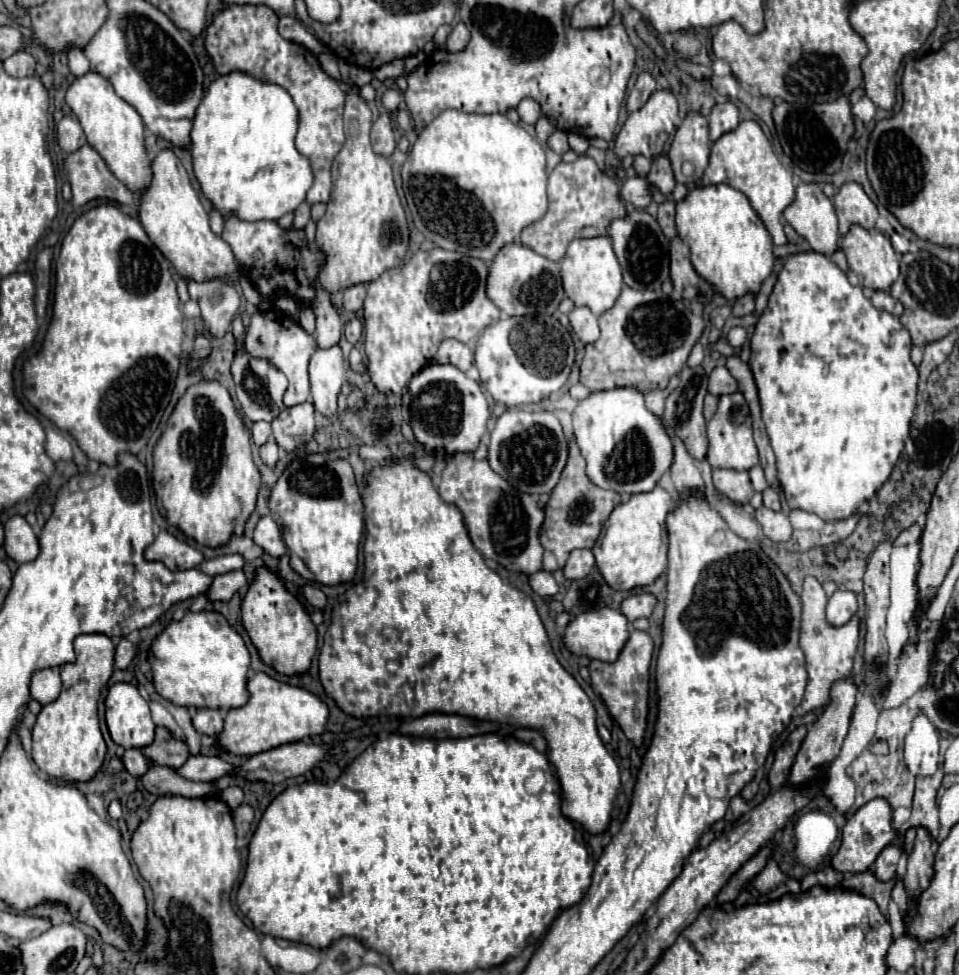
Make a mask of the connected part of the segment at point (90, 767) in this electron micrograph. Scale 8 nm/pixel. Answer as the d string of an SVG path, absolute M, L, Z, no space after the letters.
M80 634L74 640L74 650L76 650L76 662L68 662L60 666L60 678L62 678L62 692L60 696L50 702L44 704L34 730L32 730L32 760L36 762L36 766L54 776L54 778L64 778L66 782L84 782L90 780L98 768L104 762L106 756L106 744L98 726L98 698L102 688L108 684L112 670L114 670L114 644L110 640L110 636L106 634Z

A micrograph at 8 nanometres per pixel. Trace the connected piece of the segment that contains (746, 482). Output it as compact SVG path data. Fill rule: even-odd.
M714 470L712 472L712 480L714 480L714 486L736 504L750 502L752 494L754 494L754 488L752 488L748 472Z

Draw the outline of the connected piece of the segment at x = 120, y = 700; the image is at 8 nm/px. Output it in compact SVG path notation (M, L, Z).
M118 682L110 686L108 696L106 696L106 724L110 730L110 736L116 744L122 748L144 748L150 746L154 740L154 722L150 718L150 708L148 702L140 696L138 688L126 682Z

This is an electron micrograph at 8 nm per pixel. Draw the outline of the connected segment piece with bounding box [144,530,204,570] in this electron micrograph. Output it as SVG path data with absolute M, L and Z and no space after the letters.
M164 530L146 548L144 556L150 562L166 564L166 568L170 568L170 570L194 568L204 560L204 556L196 548L188 546L186 542L180 542L178 538L174 538L172 534L168 534Z

